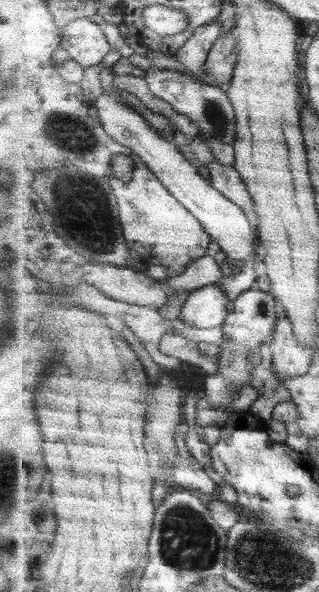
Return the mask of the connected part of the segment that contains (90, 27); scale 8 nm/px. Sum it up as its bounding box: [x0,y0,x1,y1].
[61,18,111,68]

